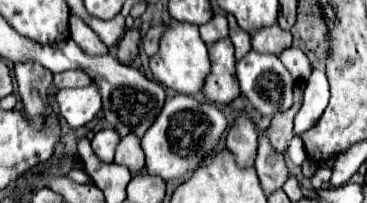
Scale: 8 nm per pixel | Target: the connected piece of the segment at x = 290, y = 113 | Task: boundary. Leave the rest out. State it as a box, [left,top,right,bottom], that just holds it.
[266,82,304,152]

